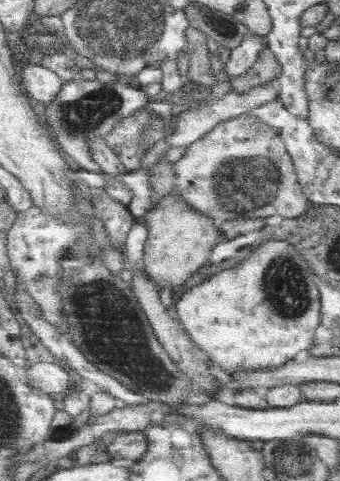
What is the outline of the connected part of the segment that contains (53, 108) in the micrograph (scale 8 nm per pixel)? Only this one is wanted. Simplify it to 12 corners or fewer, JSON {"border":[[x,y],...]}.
{"border":[[74,79],[44,105],[58,145],[108,179],[132,205],[134,191],[96,163],[92,139],[144,109],[146,91]]}

